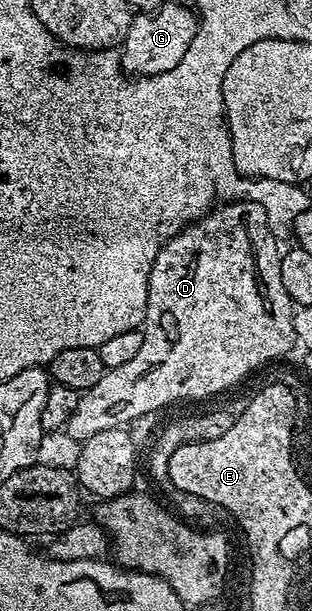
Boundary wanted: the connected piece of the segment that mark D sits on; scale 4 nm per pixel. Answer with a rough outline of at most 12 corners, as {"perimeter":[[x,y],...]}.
{"perimeter":[[242,201],[148,276],[140,352],[79,397],[85,440],[210,398],[293,346]]}

